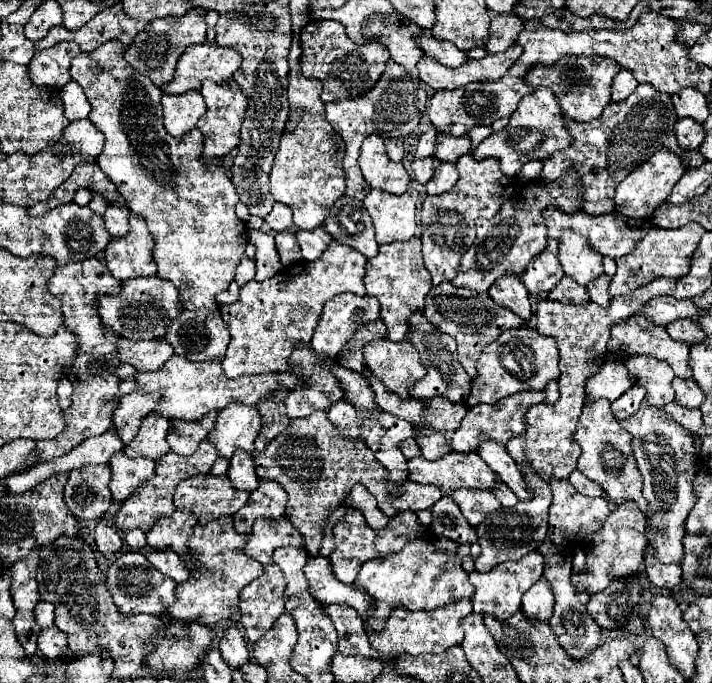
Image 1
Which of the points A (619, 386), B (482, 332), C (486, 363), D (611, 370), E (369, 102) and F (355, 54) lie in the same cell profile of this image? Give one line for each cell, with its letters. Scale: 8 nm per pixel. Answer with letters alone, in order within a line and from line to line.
A D
B
C
E
F

